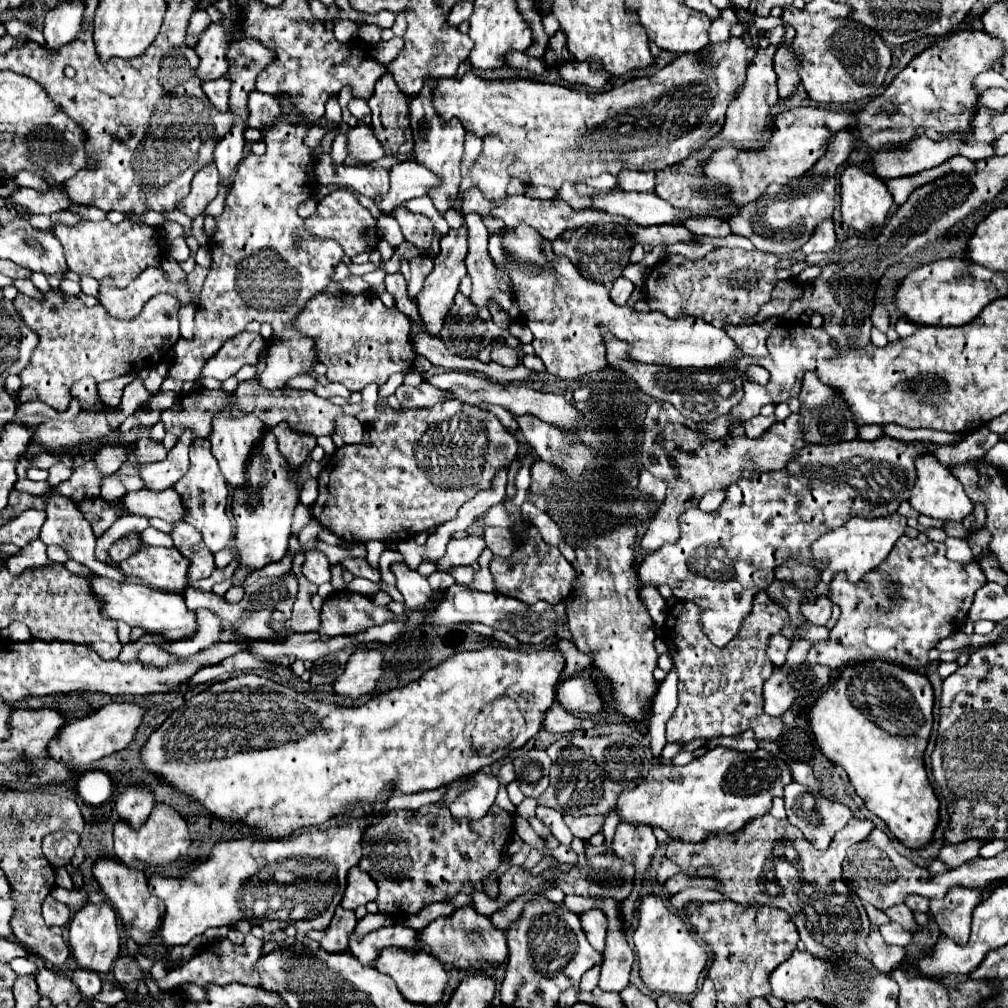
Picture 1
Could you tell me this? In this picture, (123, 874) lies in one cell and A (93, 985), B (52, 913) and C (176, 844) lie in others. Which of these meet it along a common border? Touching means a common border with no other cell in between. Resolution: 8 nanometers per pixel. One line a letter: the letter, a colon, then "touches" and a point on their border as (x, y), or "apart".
A: apart
B: apart
C: touches (129, 866)

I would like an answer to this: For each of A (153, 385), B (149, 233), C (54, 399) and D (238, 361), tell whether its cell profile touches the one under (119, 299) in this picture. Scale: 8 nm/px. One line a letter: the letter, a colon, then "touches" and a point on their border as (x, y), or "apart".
A: apart
B: touches (132, 281)
C: touches (141, 309)
D: apart

